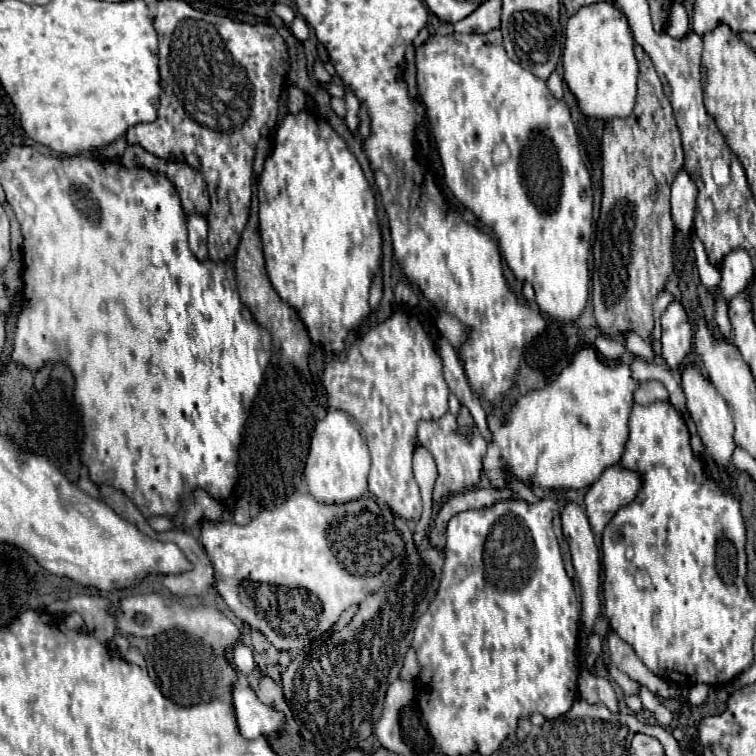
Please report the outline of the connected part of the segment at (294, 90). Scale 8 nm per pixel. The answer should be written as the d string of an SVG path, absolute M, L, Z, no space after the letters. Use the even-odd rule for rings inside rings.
M292 85L288 89L287 110L301 112L305 108L305 94L298 87Z

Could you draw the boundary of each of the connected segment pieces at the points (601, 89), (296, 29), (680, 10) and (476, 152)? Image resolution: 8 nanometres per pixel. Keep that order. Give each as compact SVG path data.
M589 4L579 8L565 26L563 78L577 96L583 114L611 120L631 114L637 96L637 60L633 54L633 32L625 14L613 4Z
M297 16L297 18L293 20L293 24L291 24L291 32L293 32L293 36L295 36L299 42L305 42L305 40L307 40L309 26L307 26L307 22L303 20L303 16Z
M681 4L671 6L669 14L669 24L667 24L667 34L673 38L683 38L689 30L689 16Z
M491 30L487 34L433 34L423 46L417 48L417 84L419 84L419 94L427 106L427 116L431 120L433 136L437 142L437 150L441 156L443 172L445 172L445 184L451 190L451 194L465 206L469 208L485 226L489 226L499 242L501 256L507 260L509 268L517 276L519 282L529 282L535 290L535 302L541 312L561 320L561 322L573 322L579 318L579 314L585 310L587 298L589 298L590 273L588 266L588 256L591 251L591 232L593 227L593 190L591 176L581 160L579 146L577 146L577 132L571 122L569 108L565 100L557 100L545 80L533 76L519 64L515 64L503 48L503 38L501 30Z

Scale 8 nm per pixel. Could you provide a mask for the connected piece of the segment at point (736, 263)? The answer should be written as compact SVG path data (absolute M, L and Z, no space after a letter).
M741 248L729 252L721 264L721 282L719 282L721 298L731 300L739 292L743 292L743 288L751 278L753 278L753 264L749 254L743 252Z

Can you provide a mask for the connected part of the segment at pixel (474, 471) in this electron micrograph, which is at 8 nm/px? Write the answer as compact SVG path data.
M449 412L443 414L439 420L421 420L419 428L417 428L417 442L433 452L437 468L439 468L439 476L437 476L437 482L433 488L433 502L435 504L441 504L443 496L447 496L447 494L477 488L481 482L483 456L487 452L487 442L483 440L483 436L479 434L477 428L473 428L471 438L463 438L457 432L457 428L459 428L457 418Z

